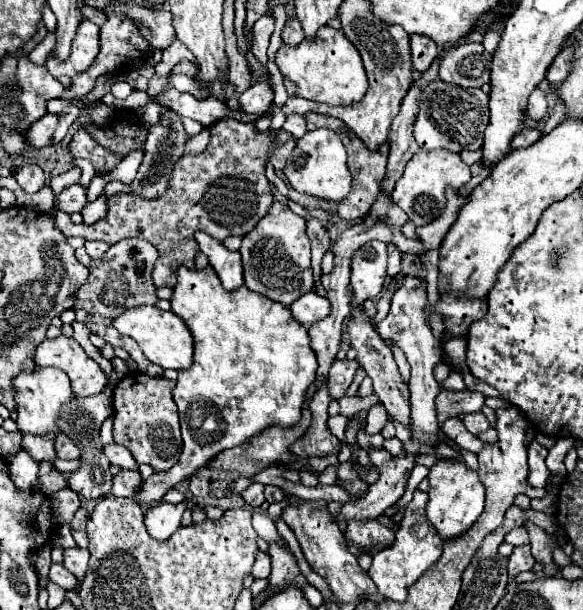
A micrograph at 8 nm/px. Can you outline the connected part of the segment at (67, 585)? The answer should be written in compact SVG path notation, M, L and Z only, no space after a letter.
M52 563L52 567L50 567L50 575L48 575L48 579L52 581L52 583L56 583L56 585L60 585L62 589L72 589L72 587L76 587L78 585L78 581L76 581L76 577L62 565L62 563Z

